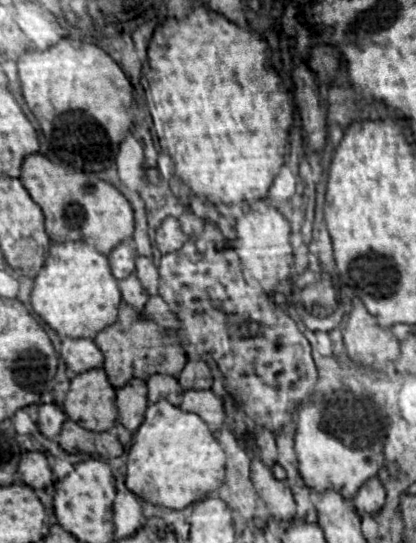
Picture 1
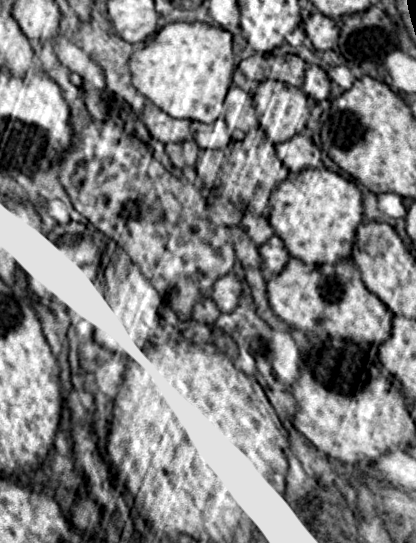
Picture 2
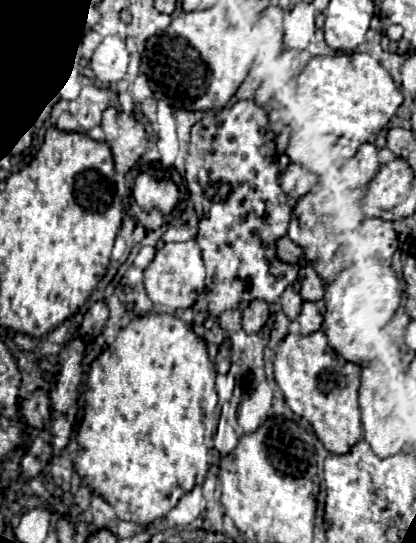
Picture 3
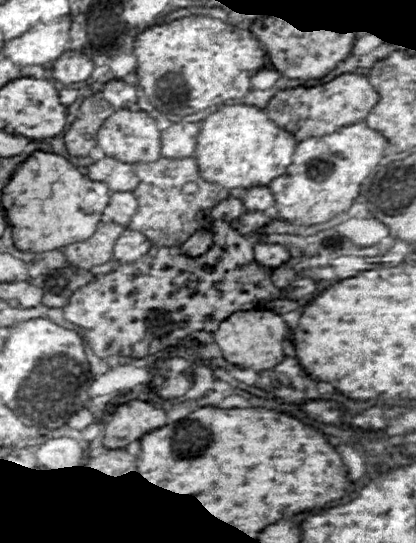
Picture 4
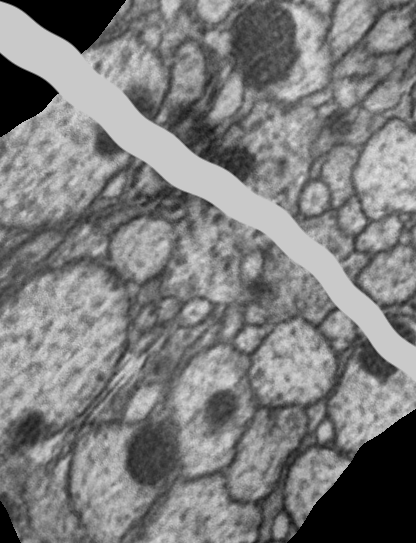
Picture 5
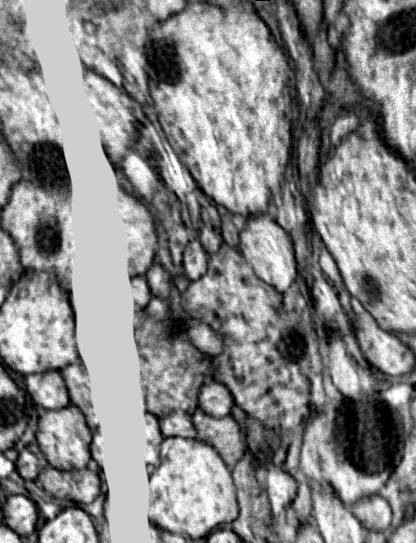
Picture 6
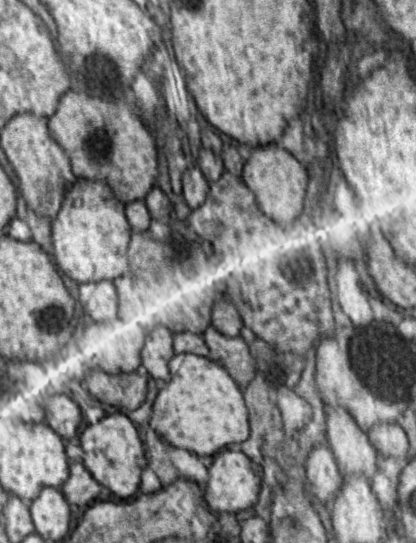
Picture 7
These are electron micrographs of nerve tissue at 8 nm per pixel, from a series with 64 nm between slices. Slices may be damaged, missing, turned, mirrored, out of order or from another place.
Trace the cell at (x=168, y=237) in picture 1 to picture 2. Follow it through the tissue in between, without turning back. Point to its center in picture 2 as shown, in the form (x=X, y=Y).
(x=225, y=289)

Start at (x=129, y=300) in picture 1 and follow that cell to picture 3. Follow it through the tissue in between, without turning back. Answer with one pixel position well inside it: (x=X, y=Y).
(x=312, y=288)

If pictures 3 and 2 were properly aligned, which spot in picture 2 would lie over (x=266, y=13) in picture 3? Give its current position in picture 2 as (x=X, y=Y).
(x=64, y=54)

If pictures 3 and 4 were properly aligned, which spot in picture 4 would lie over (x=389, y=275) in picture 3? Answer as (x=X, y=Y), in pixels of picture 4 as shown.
(x=210, y=120)

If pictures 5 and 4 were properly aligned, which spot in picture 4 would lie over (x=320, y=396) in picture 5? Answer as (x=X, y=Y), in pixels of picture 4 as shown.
(x=245, y=107)

